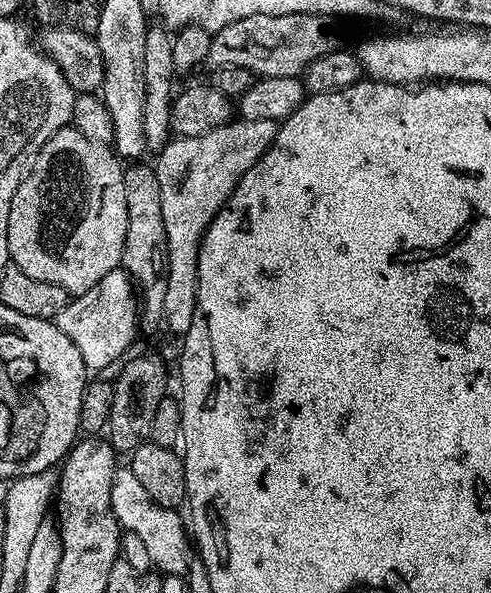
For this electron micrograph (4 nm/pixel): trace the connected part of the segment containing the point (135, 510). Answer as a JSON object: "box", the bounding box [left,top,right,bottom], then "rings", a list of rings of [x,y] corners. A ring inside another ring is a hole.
{"box":[111,467,191,575],"rings":[[[118,467],[115,471],[111,483],[111,511],[113,518],[117,520],[117,524],[125,533],[139,535],[143,547],[147,547],[147,555],[151,555],[154,570],[165,575],[188,573],[191,545],[187,540],[187,525],[182,514],[178,510],[156,505],[151,499],[151,495],[147,495],[143,483],[139,483],[139,479],[135,479],[132,468]]]}

